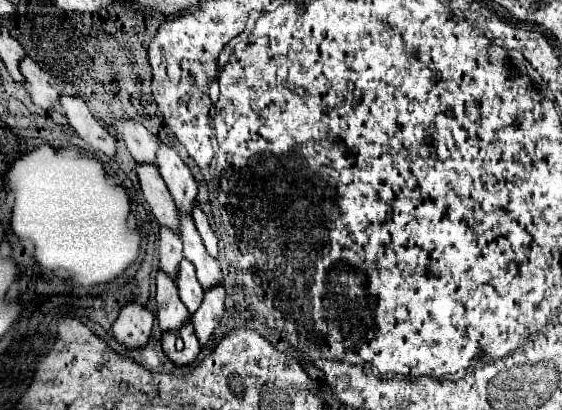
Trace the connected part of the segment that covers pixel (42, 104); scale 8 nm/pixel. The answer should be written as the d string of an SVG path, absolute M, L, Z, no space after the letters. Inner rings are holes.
M29 56L21 60L19 68L21 68L21 74L25 76L29 96L39 108L49 110L59 102L61 94L69 94L69 86L63 80L43 72Z

